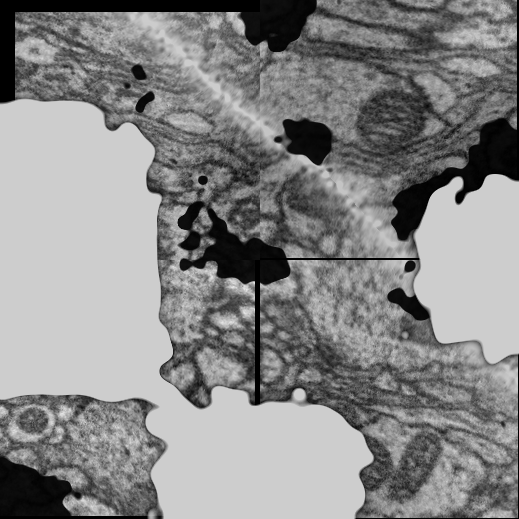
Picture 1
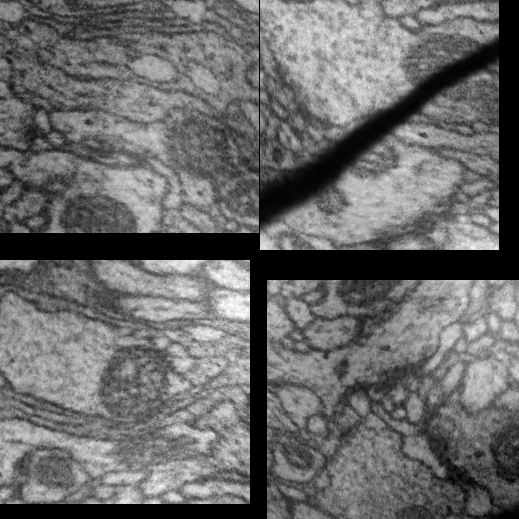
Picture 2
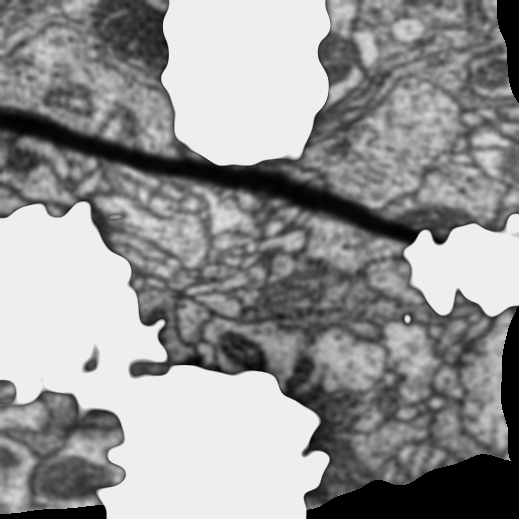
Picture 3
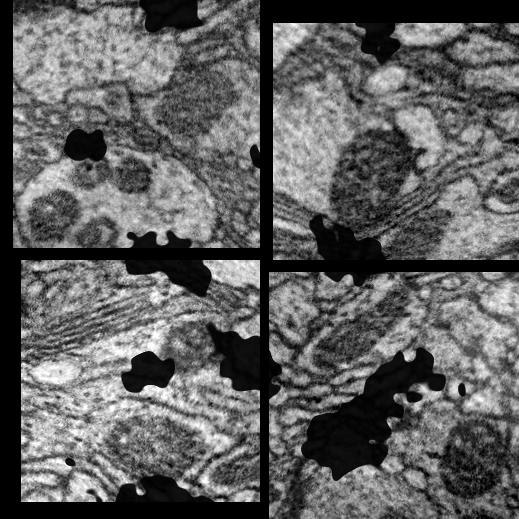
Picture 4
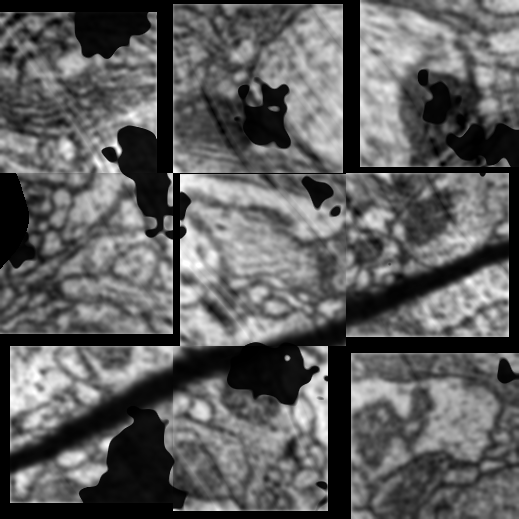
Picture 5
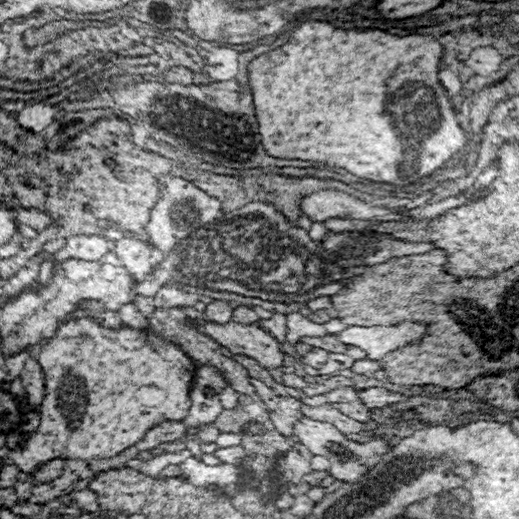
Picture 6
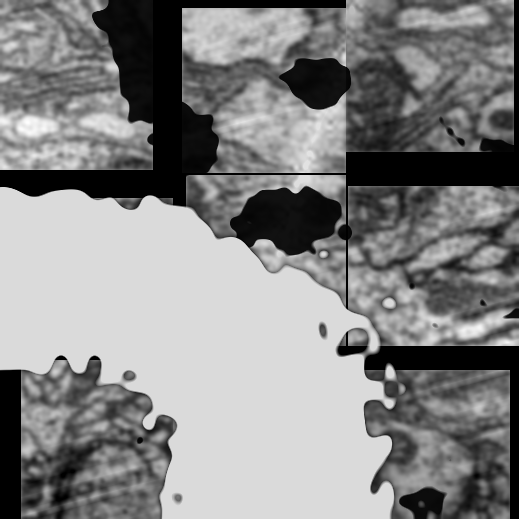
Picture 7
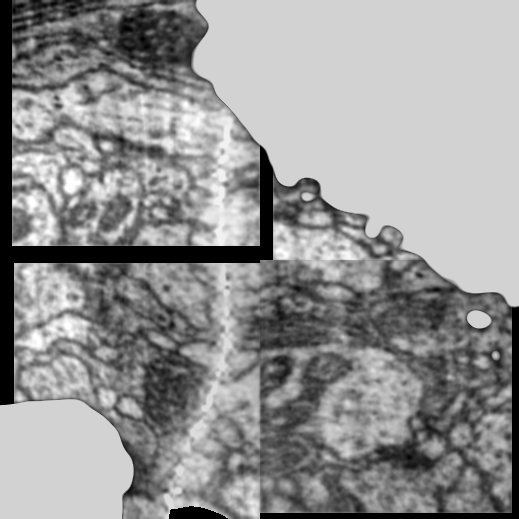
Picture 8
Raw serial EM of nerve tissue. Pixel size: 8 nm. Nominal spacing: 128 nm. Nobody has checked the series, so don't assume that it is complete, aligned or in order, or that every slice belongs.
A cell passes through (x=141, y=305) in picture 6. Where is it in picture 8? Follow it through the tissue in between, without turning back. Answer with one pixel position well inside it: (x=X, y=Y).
(x=42, y=167)

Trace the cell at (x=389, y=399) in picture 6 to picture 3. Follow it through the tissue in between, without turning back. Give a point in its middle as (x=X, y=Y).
(x=279, y=269)

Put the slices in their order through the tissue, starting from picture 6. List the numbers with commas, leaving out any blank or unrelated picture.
6, 3, 5, 8, 4, 7, 2, 1

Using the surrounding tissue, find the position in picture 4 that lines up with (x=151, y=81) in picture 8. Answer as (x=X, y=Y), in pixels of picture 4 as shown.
(x=177, y=400)

